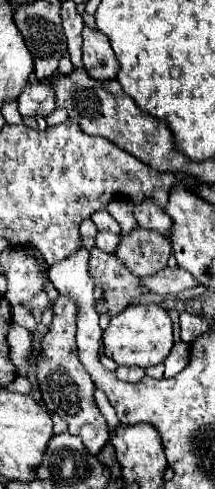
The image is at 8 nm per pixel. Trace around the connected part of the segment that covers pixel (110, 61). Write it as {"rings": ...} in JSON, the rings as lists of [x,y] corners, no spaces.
{"rings":[[[90,27],[84,29],[84,67],[88,71],[90,77],[98,79],[98,81],[110,81],[116,79],[120,67],[118,67],[118,59],[106,39],[106,35],[102,35],[100,31],[94,31]]]}

